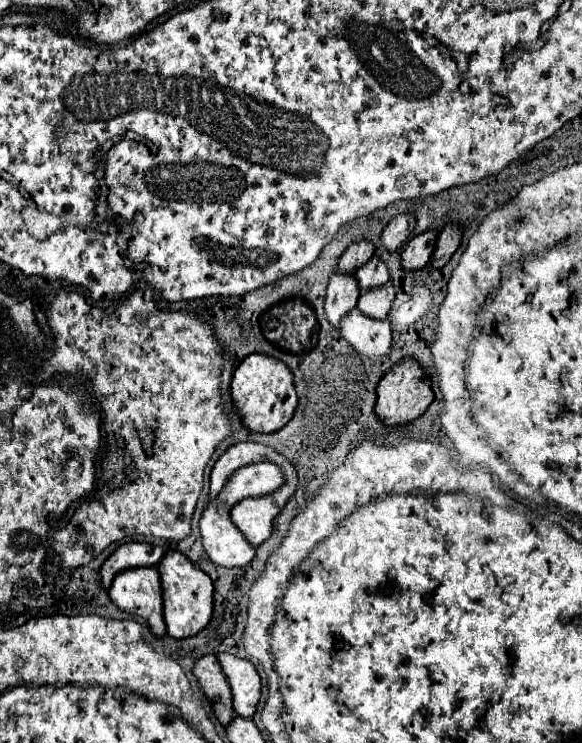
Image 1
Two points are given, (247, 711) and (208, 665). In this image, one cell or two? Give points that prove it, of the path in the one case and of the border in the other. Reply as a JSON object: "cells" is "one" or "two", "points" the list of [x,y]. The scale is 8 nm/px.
{"cells":"two","points":[[216,655],[220,668],[230,685],[235,715]]}

